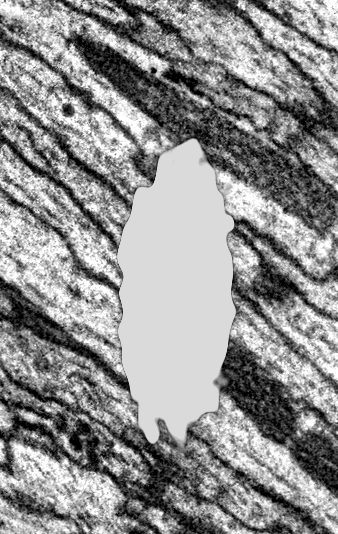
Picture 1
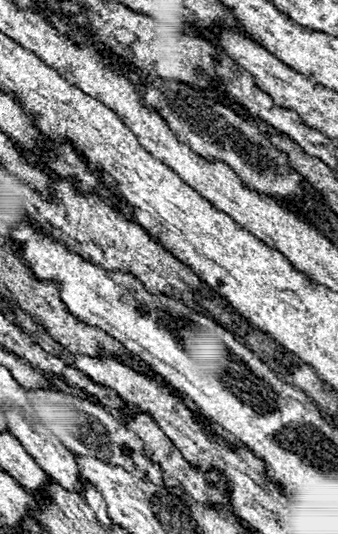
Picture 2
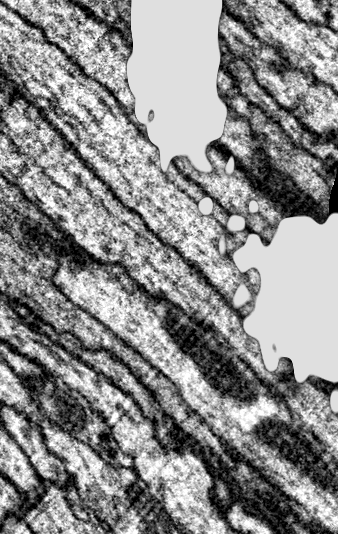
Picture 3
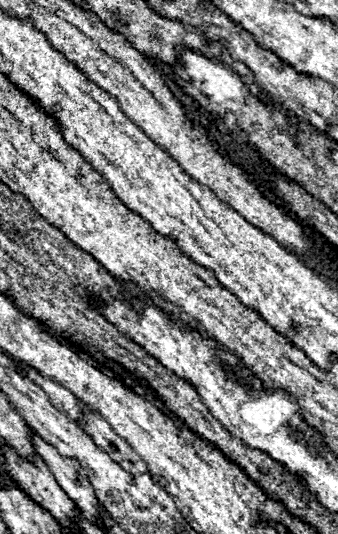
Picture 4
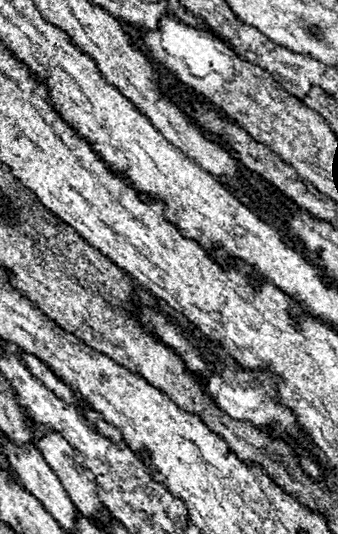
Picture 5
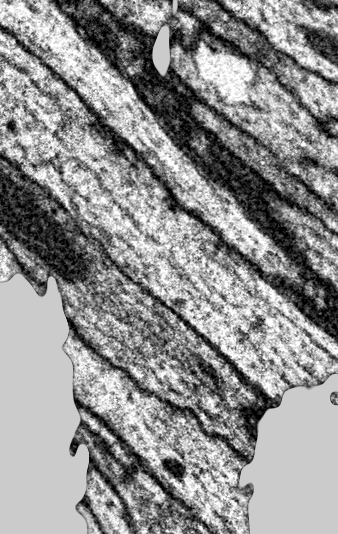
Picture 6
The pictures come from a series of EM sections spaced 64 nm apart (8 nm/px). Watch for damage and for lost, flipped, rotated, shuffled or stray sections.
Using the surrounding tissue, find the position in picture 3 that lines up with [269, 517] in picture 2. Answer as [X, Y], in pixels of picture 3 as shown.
[240, 511]

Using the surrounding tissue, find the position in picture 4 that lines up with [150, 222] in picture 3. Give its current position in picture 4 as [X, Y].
[158, 227]

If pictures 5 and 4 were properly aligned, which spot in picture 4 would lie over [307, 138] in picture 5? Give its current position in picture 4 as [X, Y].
[325, 165]

